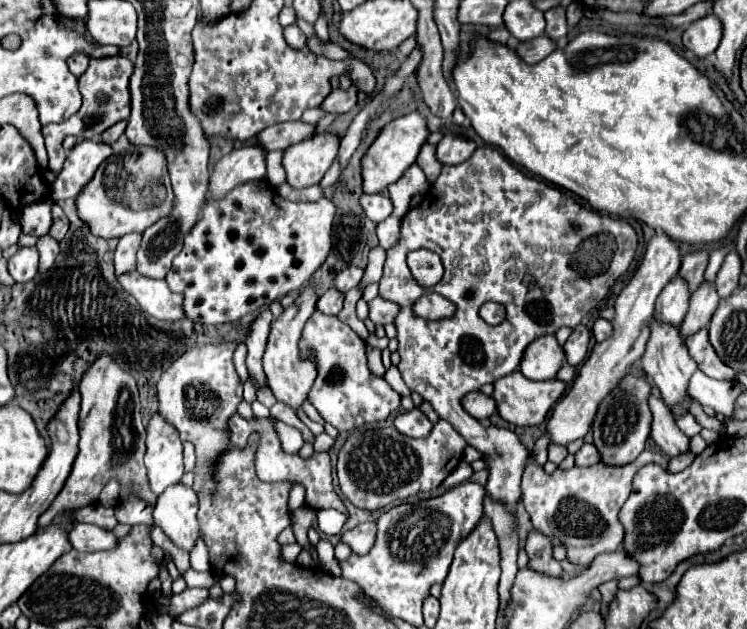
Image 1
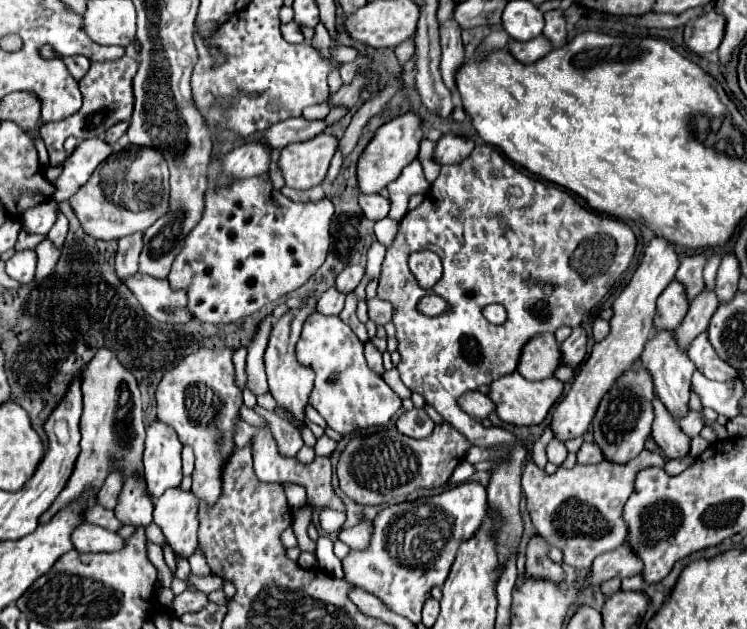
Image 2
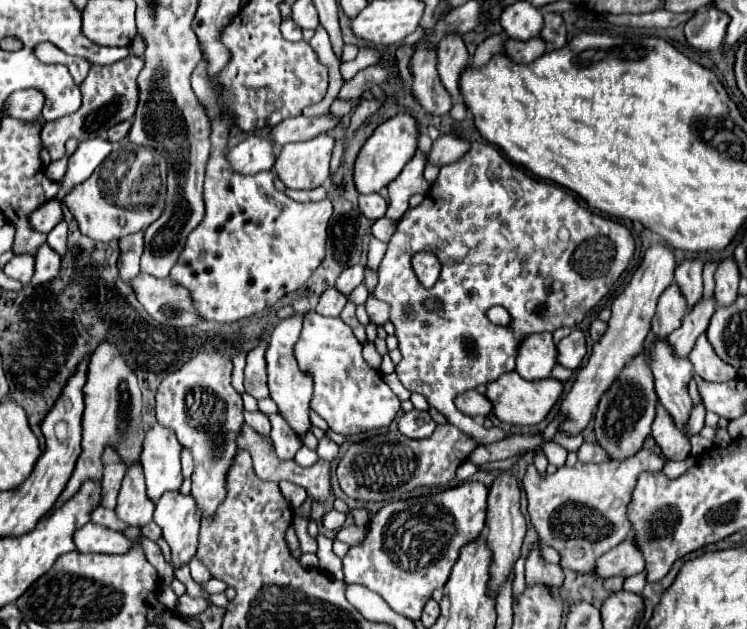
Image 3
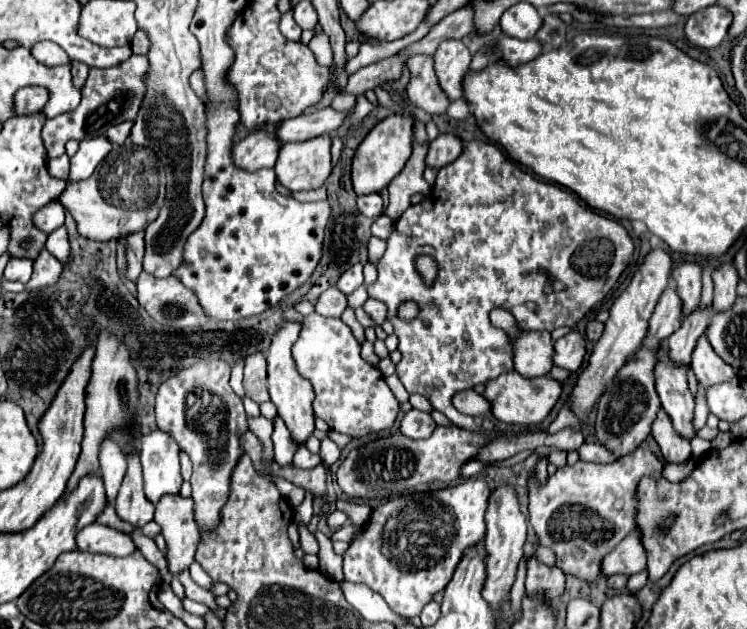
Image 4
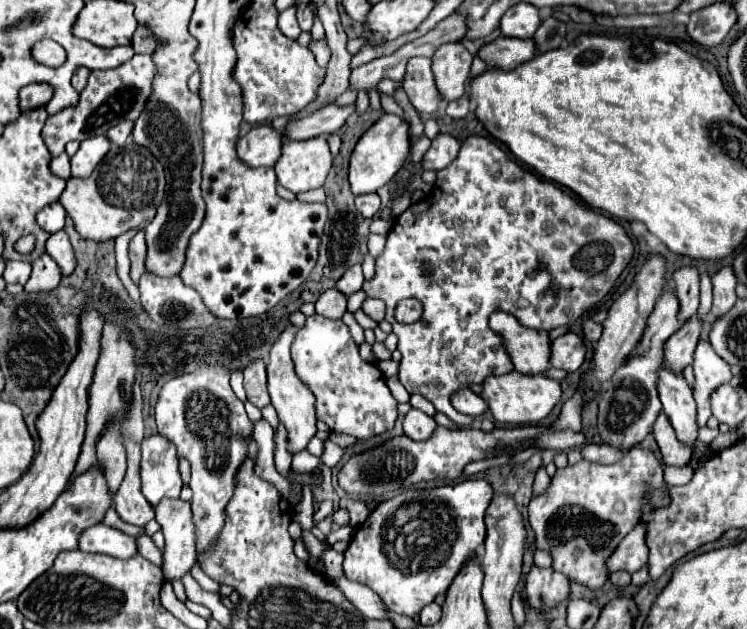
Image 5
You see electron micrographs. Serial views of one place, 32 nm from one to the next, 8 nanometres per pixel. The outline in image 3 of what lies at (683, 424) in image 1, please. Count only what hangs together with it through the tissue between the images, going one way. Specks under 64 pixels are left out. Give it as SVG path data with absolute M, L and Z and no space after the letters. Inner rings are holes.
M700 402L700 404L694 406L694 410L692 410L692 416L690 416L690 420L688 420L688 430L690 430L692 434L698 434L698 432L704 428L704 418L706 418L706 408L704 408L704 404Z

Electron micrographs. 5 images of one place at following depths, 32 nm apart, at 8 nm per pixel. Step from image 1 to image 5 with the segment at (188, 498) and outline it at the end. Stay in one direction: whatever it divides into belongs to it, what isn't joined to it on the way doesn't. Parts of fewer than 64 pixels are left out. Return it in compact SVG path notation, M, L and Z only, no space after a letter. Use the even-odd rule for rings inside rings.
M162 500L156 506L156 520L162 526L166 538L162 564L164 580L166 582L182 580L182 576L190 574L192 566L196 564L190 502Z

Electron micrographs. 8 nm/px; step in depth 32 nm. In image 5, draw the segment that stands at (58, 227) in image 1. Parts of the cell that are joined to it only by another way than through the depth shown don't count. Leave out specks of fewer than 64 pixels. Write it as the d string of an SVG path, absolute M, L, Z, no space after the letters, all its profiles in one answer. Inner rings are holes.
M64 230L52 234L52 238L46 244L46 252L52 256L52 260L56 260L62 276L70 276L74 272L76 254L74 254L74 248L72 248L72 244L68 240L68 234Z

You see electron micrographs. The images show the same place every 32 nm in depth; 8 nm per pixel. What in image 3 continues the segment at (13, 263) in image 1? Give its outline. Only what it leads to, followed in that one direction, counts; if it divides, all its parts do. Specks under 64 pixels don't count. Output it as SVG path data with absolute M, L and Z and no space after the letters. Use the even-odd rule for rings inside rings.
M14 256L6 268L4 268L4 274L12 280L20 280L22 284L28 284L32 274L34 274L34 256Z

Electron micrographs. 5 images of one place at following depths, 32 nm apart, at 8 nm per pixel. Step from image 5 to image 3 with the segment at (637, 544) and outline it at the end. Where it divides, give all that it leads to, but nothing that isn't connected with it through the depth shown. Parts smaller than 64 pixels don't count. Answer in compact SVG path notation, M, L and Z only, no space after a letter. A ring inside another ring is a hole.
M628 536L620 542L612 552L606 552L596 562L596 576L610 578L610 576L632 576L644 572L644 554L636 546L636 538Z

